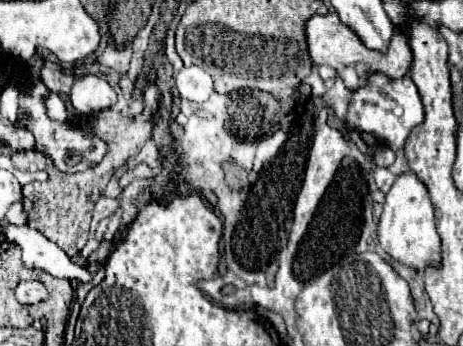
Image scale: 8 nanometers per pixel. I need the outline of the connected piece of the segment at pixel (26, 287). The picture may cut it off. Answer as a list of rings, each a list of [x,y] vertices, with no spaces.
[[[28,280],[16,286],[16,298],[20,304],[38,304],[46,300],[46,296],[48,296],[48,290],[40,280]]]

